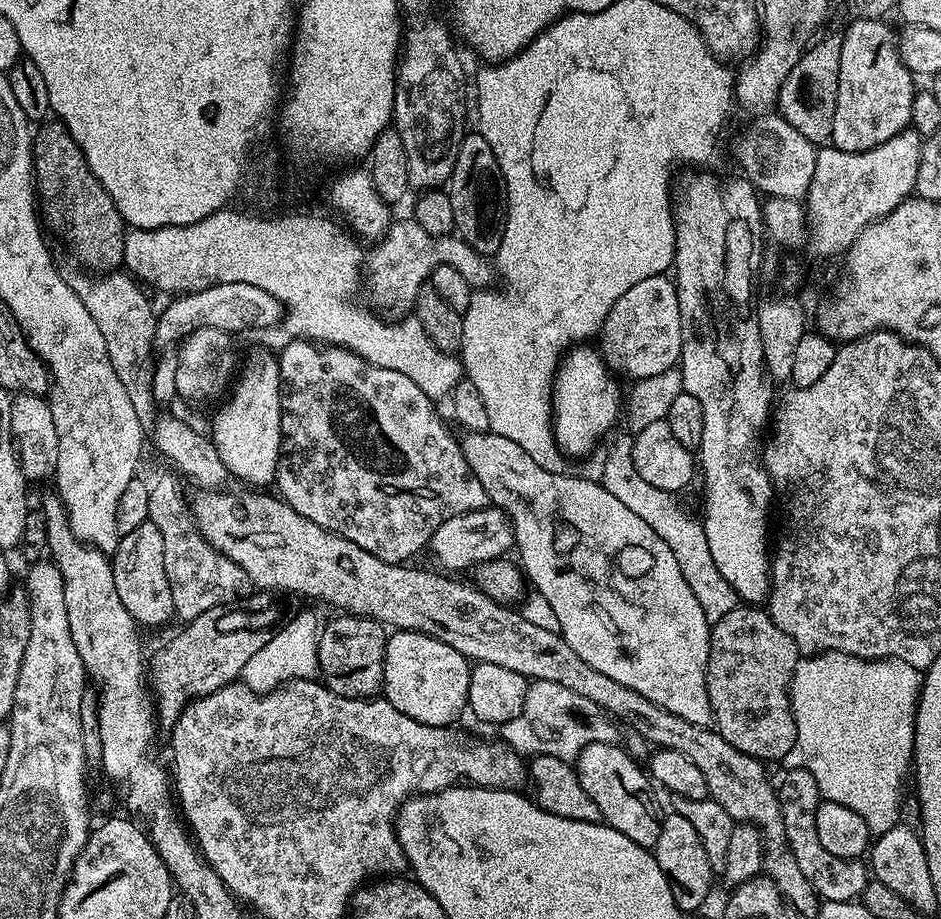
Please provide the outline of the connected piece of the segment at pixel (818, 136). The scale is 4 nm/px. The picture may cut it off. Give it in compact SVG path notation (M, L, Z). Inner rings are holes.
M839 31L830 32L813 47L811 45L791 68L790 74L779 88L777 113L816 146L827 143L832 136L842 40L843 35Z

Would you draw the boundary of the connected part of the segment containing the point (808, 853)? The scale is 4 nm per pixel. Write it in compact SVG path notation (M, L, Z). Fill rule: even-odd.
M788 768L785 776L778 780L778 795L782 822L779 827L787 830L786 844L790 846L790 854L794 854L794 862L798 862L798 873L810 886L814 886L817 897L821 901L834 902L855 901L863 897L864 887L870 881L870 868L863 859L843 860L838 854L830 854L822 842L818 842L818 826L816 815L822 802L818 782L814 782L814 774L804 768Z

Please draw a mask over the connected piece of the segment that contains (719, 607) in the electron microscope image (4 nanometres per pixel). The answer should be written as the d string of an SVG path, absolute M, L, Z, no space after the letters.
M615 433L616 441L608 448L608 453L604 456L604 469L598 475L599 483L603 484L622 506L626 506L633 514L638 514L670 550L674 550L674 558L678 558L678 567L682 570L682 578L690 582L690 590L694 590L694 598L698 598L698 606L706 614L709 625L716 624L730 610L737 607L738 597L736 591L726 582L714 562L714 554L710 554L710 542L706 542L706 530L699 519L696 520L679 504L677 497L671 492L662 490L658 486L650 486L632 461L632 441L633 433Z

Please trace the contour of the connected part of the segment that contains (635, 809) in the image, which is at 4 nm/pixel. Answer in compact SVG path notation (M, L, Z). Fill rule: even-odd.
M616 742L586 745L574 758L576 777L578 782L582 782L582 790L586 790L590 798L594 798L603 823L630 838L630 842L640 848L655 849L662 812L656 809L656 796L651 792L651 788L654 788L653 781L649 773L645 769L643 772L618 745Z

